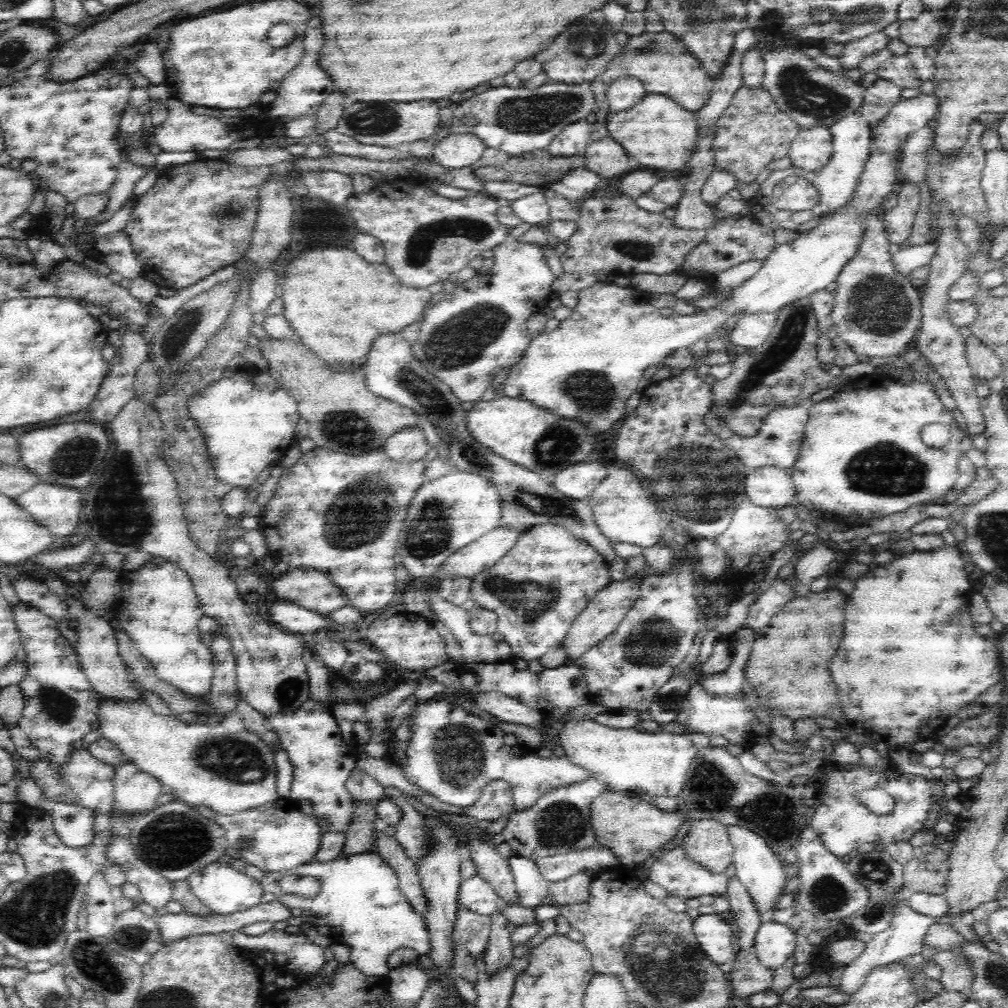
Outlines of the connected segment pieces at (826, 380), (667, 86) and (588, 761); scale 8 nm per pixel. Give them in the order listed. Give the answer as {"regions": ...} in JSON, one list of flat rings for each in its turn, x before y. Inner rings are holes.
{"regions":[[[809,299,794,301,780,310,778,324,766,341,758,348,734,355,731,374,712,385,712,407,730,430,742,436,756,434,766,414,778,406,796,406,814,392,838,385,839,379,828,374,816,359,817,324]],[[668,32,631,36,621,48,620,54,596,79,591,81,598,108,605,109,605,92,618,78,636,78,645,87,647,94,662,94,690,113,700,112,712,98,714,78,710,77,702,63,686,49,676,35]],[[592,719,567,722,557,738,566,757,606,785,608,792,620,795,678,798,687,770,692,761,697,760,699,752,690,734,634,727,614,729]]]}

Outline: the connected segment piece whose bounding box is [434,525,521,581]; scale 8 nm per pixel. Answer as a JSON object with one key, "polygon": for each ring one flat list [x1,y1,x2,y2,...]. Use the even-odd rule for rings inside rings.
{"polygon":[[501,525,448,558,448,562,444,562,434,578,436,581,439,580,440,575,473,578,509,554,520,536,521,534,516,529]]}

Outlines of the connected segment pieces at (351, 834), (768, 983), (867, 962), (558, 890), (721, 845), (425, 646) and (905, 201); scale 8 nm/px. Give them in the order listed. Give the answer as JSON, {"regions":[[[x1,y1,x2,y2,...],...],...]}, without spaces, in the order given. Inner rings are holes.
{"regions":[[[353,799,350,826,345,837,344,850,341,856,375,852,377,834,383,828,377,813,378,804,356,803]],[[740,951,734,956,730,976,732,995,748,999,772,987,774,973,769,966,760,962,755,953]],[[908,904,896,907,890,926,886,930,872,935,870,940,865,943,860,956,857,956,849,965,845,965,839,988,842,988,842,991,848,995,854,995,864,984,865,978,872,969,892,964,900,958,914,956,914,954,921,952,927,930,934,922,936,920,932,920,929,916,920,915,913,911]],[[590,872,573,874,566,880,550,884,549,894,552,895,553,902,558,907,586,902,590,897,590,883,593,880,594,874]],[[718,820,690,821,689,831,680,845,686,857,712,871,712,874,724,875,733,862,732,845,726,828]],[[406,612,405,614,401,613,387,619,378,618,373,620,367,629,366,642,378,651,382,651,386,661,394,662,394,664,412,671,432,669,440,665,445,660,445,655,447,654,444,639,434,625,430,620,419,616,416,612]],[[906,184,897,194,897,204,881,214,885,233,891,244,901,245,910,236,921,198,922,191,917,185]]]}

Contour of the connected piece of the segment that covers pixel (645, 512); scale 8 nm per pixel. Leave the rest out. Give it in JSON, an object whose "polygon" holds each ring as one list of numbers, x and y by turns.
{"polygon":[[612,468,606,478,594,489,588,497,593,513,593,520,600,533,612,544,632,544,648,549,662,543,663,515,657,505,640,484,640,480,624,468]]}

